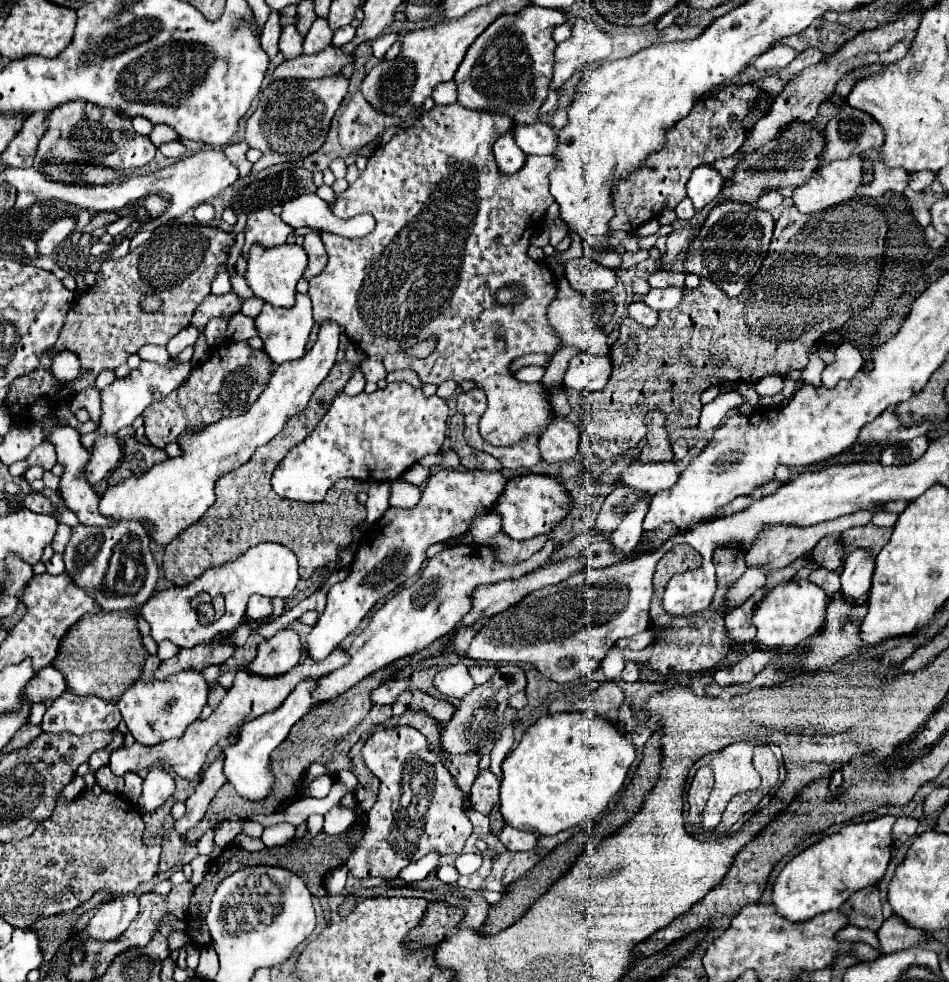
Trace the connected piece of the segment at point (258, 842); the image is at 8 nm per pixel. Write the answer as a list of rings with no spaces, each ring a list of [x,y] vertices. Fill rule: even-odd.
[[[239,834],[237,836],[237,844],[245,850],[263,850],[265,844],[261,838],[251,838],[251,836],[245,836],[245,834]]]

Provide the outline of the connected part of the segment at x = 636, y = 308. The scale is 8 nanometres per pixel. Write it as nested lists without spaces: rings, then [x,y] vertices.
[[[631,302],[627,306],[627,316],[631,320],[635,320],[639,326],[643,328],[653,328],[657,324],[657,310],[653,310],[651,306],[647,306],[645,302]]]

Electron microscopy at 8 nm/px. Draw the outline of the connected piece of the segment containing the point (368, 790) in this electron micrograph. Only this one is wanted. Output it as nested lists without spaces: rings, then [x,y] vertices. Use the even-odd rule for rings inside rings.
[[[364,740],[358,741],[349,751],[349,756],[353,760],[353,774],[357,776],[359,784],[357,784],[357,790],[355,790],[355,800],[357,800],[357,806],[363,810],[363,812],[369,812],[371,804],[374,804],[377,800],[380,780],[371,773],[371,770],[365,766],[363,758],[361,756],[361,748]]]

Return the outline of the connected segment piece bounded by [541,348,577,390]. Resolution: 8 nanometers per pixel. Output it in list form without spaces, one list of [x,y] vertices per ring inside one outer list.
[[[561,348],[557,350],[557,354],[553,356],[553,360],[547,364],[545,368],[545,376],[541,380],[541,384],[551,390],[551,388],[561,388],[563,386],[563,376],[567,372],[569,360],[577,354],[575,348]]]

